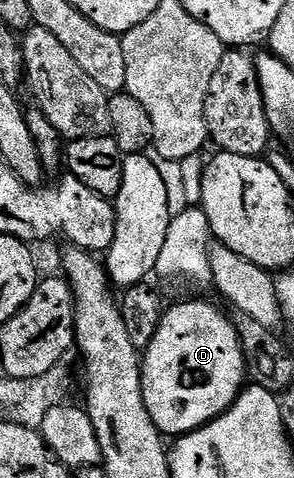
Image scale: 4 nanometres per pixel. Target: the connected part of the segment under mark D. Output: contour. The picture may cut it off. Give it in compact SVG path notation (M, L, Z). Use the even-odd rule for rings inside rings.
M177 303L174 307L170 306L165 312L165 316L161 318L159 329L155 329L155 337L151 337L151 345L146 347L143 352L143 362L141 364L141 380L143 381L143 401L147 401L147 413L151 413L151 421L155 421L155 425L166 436L180 437L195 431L199 427L204 427L212 419L218 419L224 411L237 400L243 388L246 386L247 380L247 364L245 362L245 350L241 344L241 339L237 336L237 329L232 318L228 319L219 308L213 303Z

